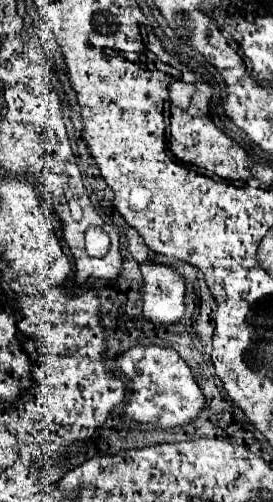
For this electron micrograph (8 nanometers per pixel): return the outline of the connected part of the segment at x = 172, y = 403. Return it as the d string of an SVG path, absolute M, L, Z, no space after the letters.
M139 346L121 354L117 364L125 372L125 376L133 380L133 396L131 402L125 406L127 418L163 430L171 426L187 424L193 418L197 418L205 398L189 366L175 350L159 348L159 346L147 346L147 348Z

